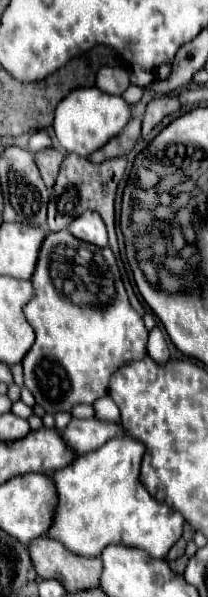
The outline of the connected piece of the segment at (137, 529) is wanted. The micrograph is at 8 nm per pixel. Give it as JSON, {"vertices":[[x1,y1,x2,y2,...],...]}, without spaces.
{"vertices":[[132,436,126,438,112,438,102,448,78,456,70,466,54,472,54,482,60,494,60,504,56,510,56,518,48,534,44,538,54,538,62,542,74,554,86,557,96,557,108,544,124,544,124,546,138,546,144,548,154,558,166,558,168,550,182,538,184,532,184,516,166,504,158,504,148,490,140,484,140,464,146,446]]}

